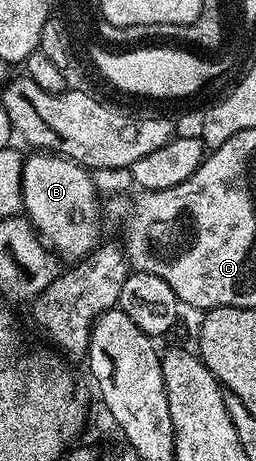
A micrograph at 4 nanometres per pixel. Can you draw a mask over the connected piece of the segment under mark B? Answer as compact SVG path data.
M31 153L24 158L23 211L56 256L79 261L99 246L99 199L92 172L80 163L50 153Z

